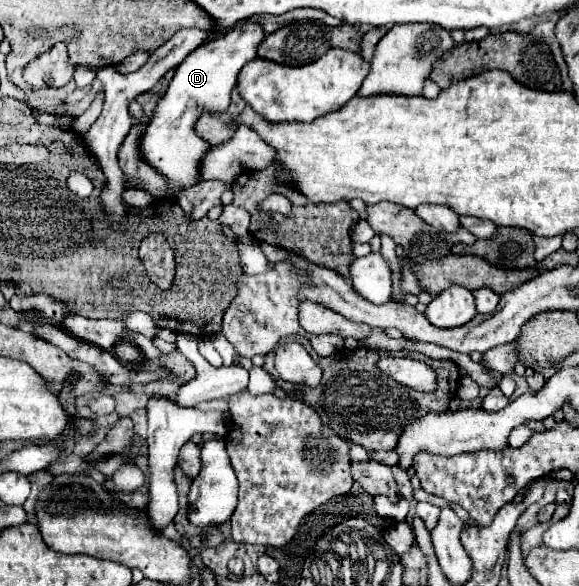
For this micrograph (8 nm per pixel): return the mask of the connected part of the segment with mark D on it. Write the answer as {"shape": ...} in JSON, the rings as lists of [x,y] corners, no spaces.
{"shape":[[[247,24],[239,30],[225,34],[219,40],[211,40],[211,42],[205,42],[203,46],[197,46],[175,68],[175,76],[169,82],[167,92],[155,104],[153,116],[143,136],[139,138],[141,160],[147,162],[151,168],[155,168],[163,176],[169,188],[163,200],[175,200],[181,192],[203,182],[201,162],[213,146],[205,142],[205,138],[195,130],[195,126],[205,112],[217,114],[229,108],[237,74],[245,62],[257,56],[257,46],[263,38],[265,34],[259,26]]]}

